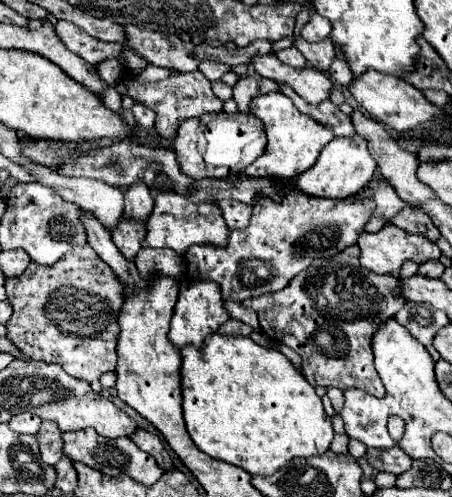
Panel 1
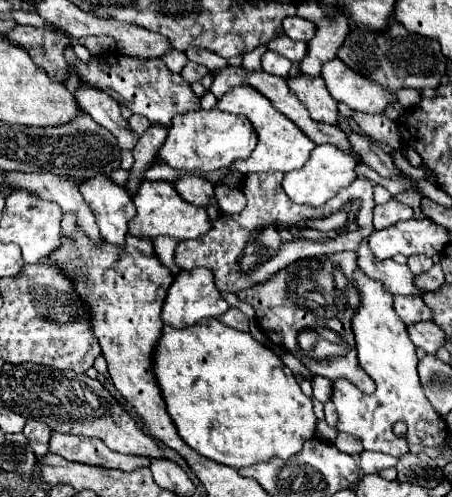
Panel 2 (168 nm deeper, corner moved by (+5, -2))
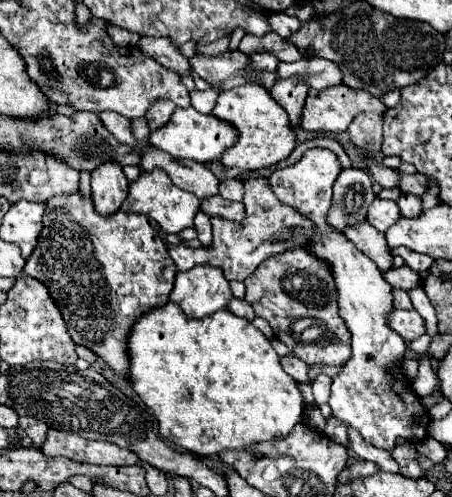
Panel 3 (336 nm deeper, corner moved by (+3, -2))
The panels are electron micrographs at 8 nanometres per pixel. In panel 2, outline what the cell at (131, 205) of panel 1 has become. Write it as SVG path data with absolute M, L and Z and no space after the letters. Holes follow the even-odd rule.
M151 124L147 134L141 134L137 146L133 148L135 164L133 164L133 170L131 170L131 178L129 178L129 182L125 186L131 196L137 192L143 172L151 166L151 162L157 156L157 152L159 152L165 138L167 138L167 130L163 130L163 126L155 126L155 124Z

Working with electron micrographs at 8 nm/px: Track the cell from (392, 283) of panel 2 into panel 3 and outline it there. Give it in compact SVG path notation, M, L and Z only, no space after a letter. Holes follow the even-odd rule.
M359 222L357 226L347 226L343 234L365 254L369 256L381 272L393 268L393 256L385 248L385 234L375 230L369 222Z

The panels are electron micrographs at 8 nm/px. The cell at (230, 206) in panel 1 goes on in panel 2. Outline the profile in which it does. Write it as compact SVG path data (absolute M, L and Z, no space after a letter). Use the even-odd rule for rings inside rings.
M219 184L219 186L215 186L215 196L217 196L217 204L219 204L221 212L225 212L225 214L237 214L239 210L245 208L245 196L239 188Z

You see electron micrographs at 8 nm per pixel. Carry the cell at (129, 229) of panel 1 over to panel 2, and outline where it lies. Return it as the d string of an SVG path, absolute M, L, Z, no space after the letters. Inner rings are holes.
M97 174L81 184L81 194L89 204L101 238L109 244L123 246L127 224L135 216L135 204L131 194L119 184L115 184L107 174Z

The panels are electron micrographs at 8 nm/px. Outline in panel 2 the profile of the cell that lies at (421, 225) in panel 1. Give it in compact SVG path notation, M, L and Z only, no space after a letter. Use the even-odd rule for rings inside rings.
M389 200L381 206L375 206L375 216L373 216L373 226L377 230L383 230L385 226L397 224L399 220L413 218L413 208L407 204L401 204L397 200Z

